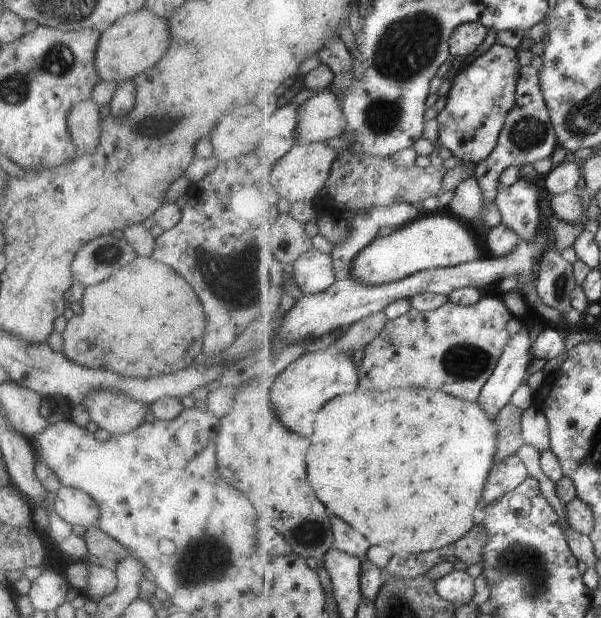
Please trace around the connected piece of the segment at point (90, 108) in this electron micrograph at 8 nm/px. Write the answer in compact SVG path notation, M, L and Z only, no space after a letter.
M90 98L74 103L66 115L66 130L78 153L92 152L99 138L99 107Z

